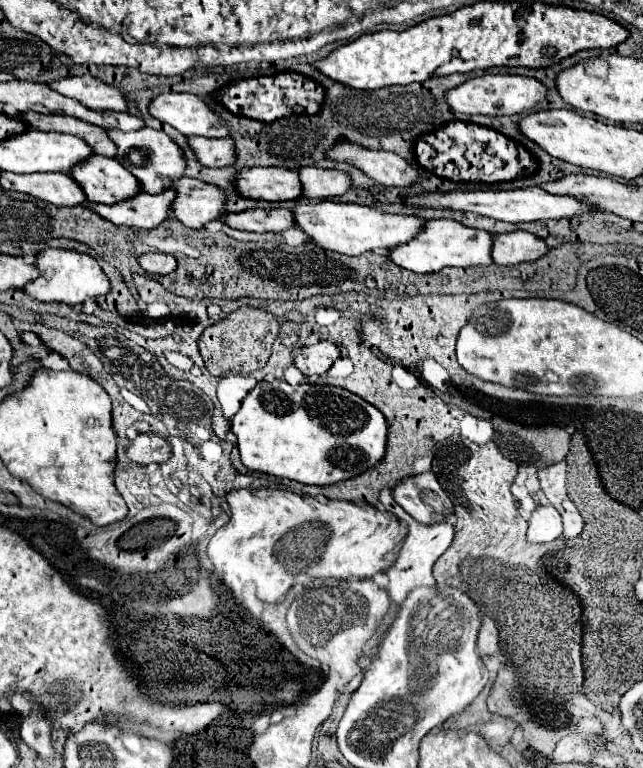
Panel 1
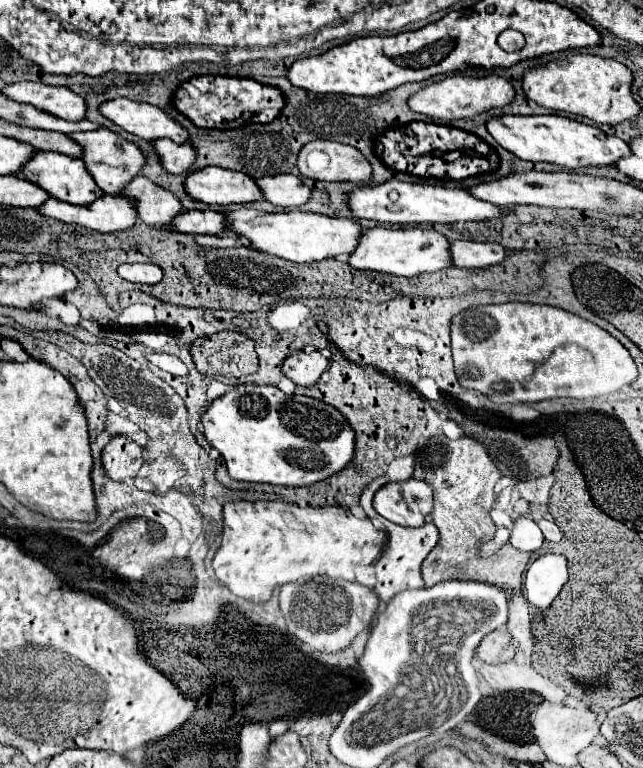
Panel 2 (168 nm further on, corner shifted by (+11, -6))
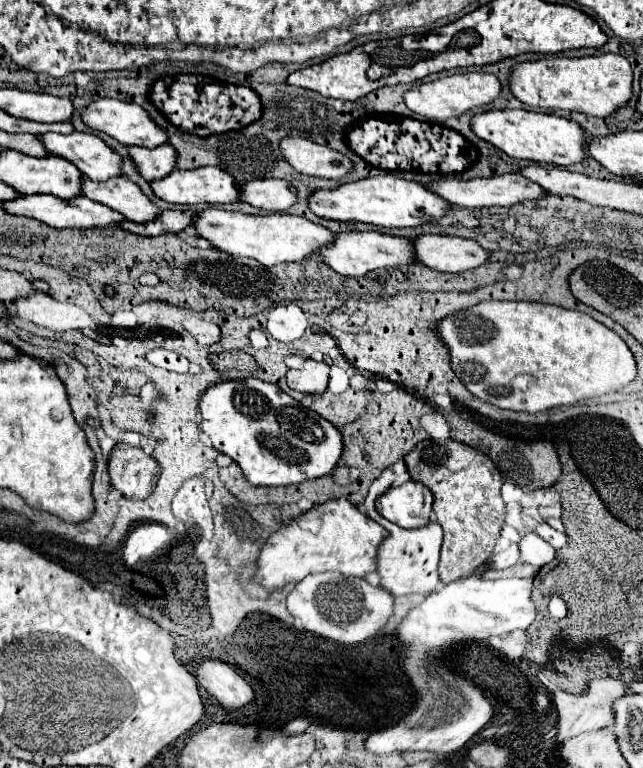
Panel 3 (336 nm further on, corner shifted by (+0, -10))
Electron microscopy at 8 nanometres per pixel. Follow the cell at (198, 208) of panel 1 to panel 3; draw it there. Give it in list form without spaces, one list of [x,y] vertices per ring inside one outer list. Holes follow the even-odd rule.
[[[127,176],[113,178],[111,182],[91,182],[89,178],[85,178],[83,186],[87,198],[121,212],[135,224],[153,222],[161,214],[159,206],[155,206]]]

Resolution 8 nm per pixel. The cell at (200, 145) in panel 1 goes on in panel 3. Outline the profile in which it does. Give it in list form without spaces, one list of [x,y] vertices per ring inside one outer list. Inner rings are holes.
[[[161,144],[155,148],[129,148],[131,158],[135,160],[141,176],[145,180],[161,180],[167,178],[173,170],[177,170],[177,152],[173,152],[173,146]]]

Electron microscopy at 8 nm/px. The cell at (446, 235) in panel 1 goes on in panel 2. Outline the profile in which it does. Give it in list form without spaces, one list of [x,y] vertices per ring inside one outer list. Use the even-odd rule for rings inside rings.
[[[370,228],[360,234],[360,242],[348,258],[348,264],[356,270],[376,270],[410,278],[450,266],[450,242],[442,234],[424,228]]]

